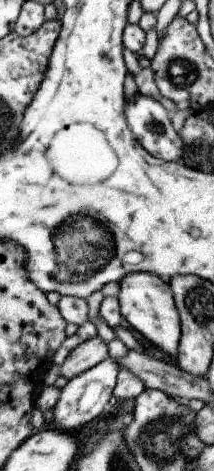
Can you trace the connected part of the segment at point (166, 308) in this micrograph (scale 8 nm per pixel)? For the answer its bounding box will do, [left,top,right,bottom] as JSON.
[119,272,181,357]

